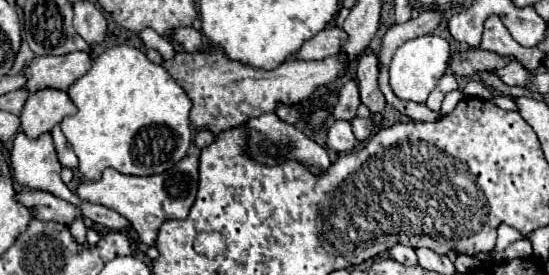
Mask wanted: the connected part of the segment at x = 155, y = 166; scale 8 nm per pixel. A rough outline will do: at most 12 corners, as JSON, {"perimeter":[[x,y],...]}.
{"perimeter":[[128,45],[70,85],[60,127],[98,181],[164,173],[192,101]]}

